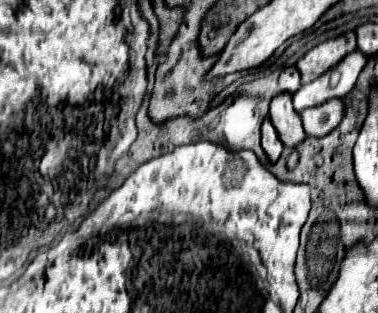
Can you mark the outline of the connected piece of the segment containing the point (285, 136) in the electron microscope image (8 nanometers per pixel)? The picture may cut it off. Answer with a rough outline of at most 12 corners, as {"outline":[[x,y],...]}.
{"outline":[[290,94],[270,104],[270,120],[286,148],[306,132]]}

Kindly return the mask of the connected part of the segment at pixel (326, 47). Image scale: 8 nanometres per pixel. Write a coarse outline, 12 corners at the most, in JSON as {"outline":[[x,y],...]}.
{"outline":[[348,32],[312,48],[296,64],[302,84],[356,50]]}

